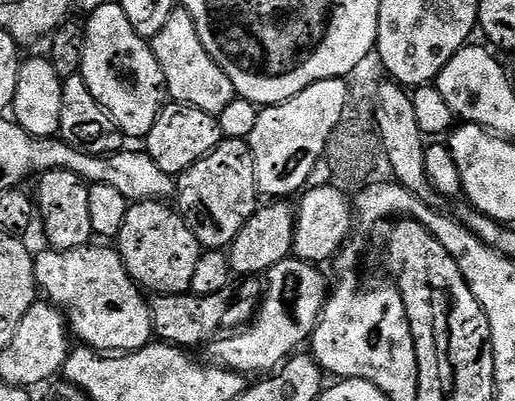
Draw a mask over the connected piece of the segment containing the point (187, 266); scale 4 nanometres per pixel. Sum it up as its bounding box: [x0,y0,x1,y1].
[115,201,203,295]

